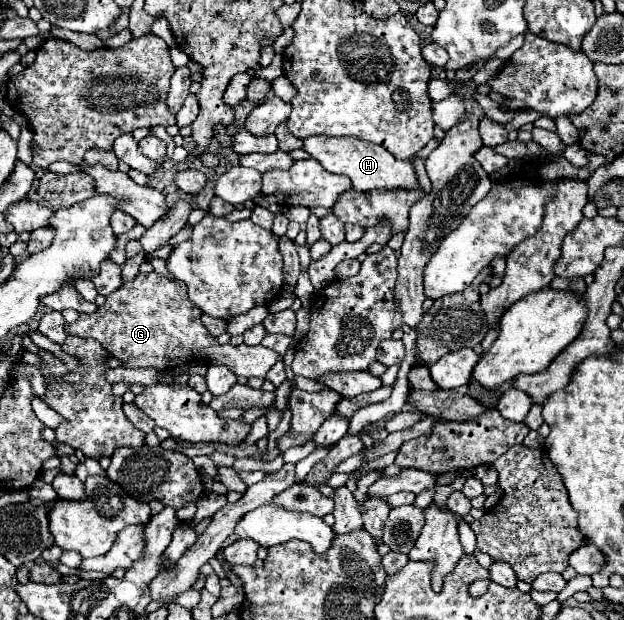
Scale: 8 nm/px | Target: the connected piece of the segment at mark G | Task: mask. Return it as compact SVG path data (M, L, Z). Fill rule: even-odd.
M155 271L139 273L133 281L123 283L117 291L107 295L105 305L95 313L81 313L77 321L65 325L65 333L95 339L129 369L173 369L187 363L210 361L213 365L227 365L235 375L265 377L281 359L281 355L273 355L273 351L263 345L219 344L203 327L201 309L189 303L185 283L165 279Z

